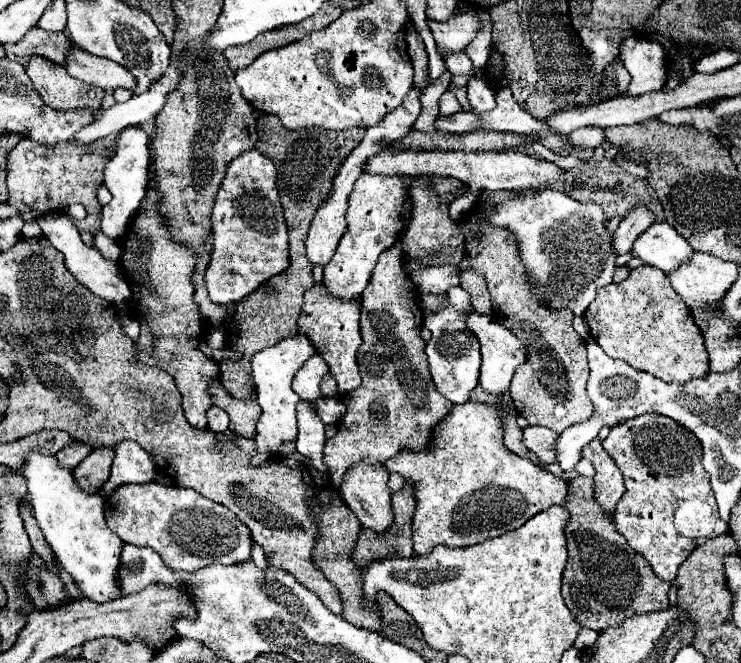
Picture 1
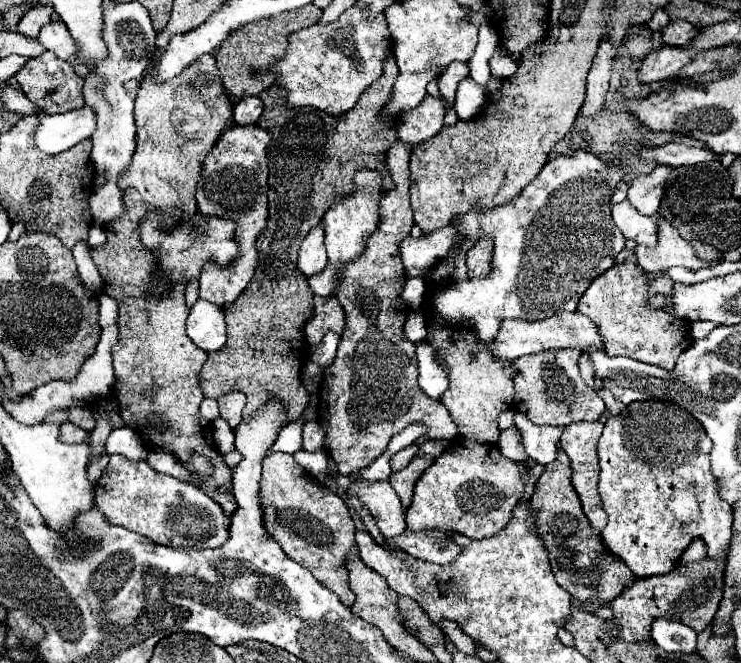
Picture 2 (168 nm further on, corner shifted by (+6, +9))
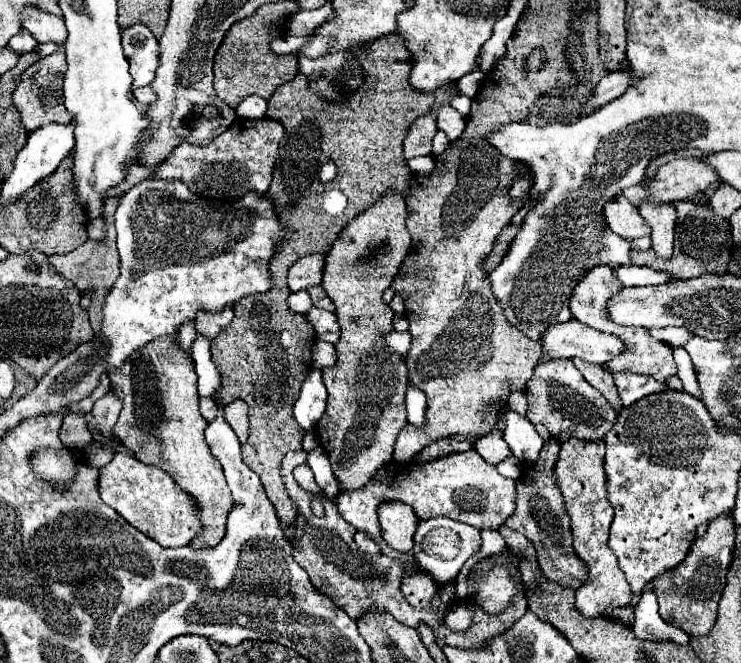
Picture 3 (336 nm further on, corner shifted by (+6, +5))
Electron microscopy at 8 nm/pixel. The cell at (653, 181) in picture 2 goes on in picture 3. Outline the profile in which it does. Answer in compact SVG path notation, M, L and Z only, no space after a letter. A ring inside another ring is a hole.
M685 157L685 159L673 159L667 165L659 167L657 175L653 177L653 181L647 185L633 185L627 187L623 191L623 195L633 203L639 205L641 199L645 197L653 197L657 203L671 203L671 201L685 201L685 199L693 199L697 195L701 195L703 191L707 191L713 183L721 183L721 177L717 175L717 171L713 171L713 167L709 167L705 161L695 159L695 157Z

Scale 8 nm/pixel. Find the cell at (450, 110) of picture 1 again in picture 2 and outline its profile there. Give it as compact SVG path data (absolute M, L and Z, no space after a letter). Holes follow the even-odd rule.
M427 95L423 103L411 111L407 111L399 123L399 139L411 145L431 139L441 131L445 117L445 107L439 97Z

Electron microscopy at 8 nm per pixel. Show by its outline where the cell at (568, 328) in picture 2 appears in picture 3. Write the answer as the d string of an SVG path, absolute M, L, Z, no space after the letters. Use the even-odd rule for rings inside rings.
M577 319L567 323L557 323L541 337L543 353L549 357L579 357L587 363L605 365L613 357L625 351L625 343L615 335L601 333Z

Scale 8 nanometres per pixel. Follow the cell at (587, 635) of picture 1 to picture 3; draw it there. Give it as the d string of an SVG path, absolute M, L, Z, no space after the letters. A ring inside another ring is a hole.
M631 606L614 609L612 618L624 625L631 625L634 621L634 608Z

